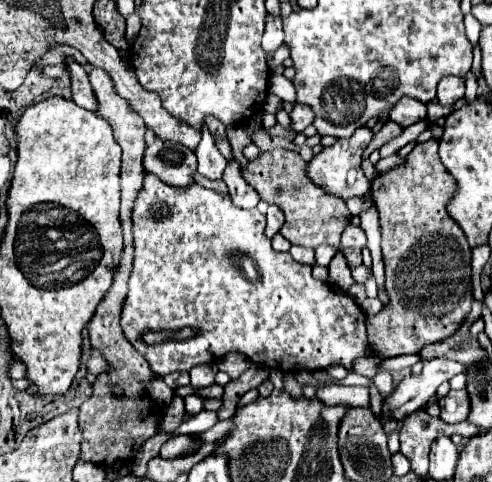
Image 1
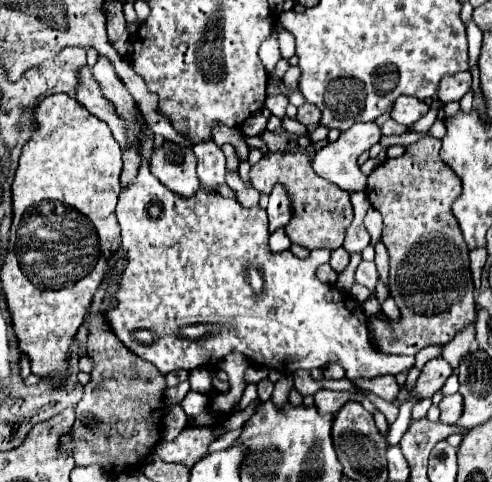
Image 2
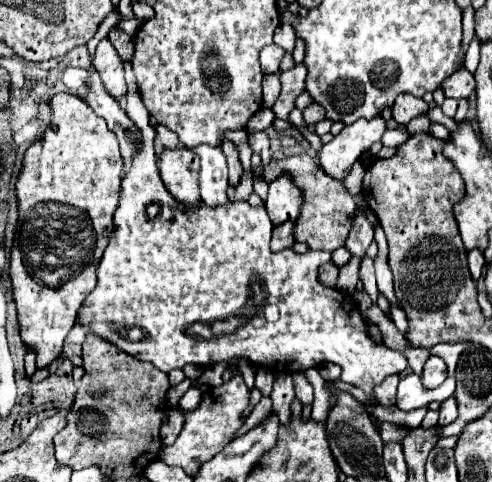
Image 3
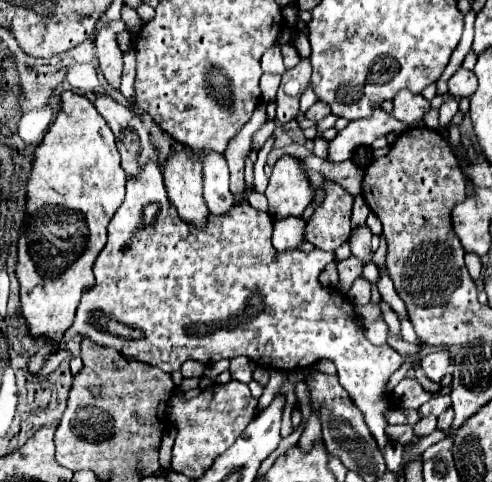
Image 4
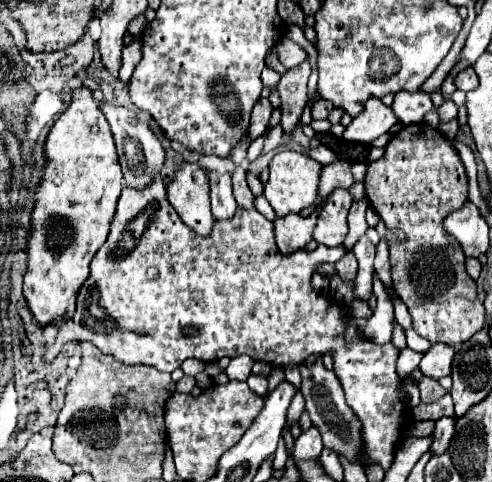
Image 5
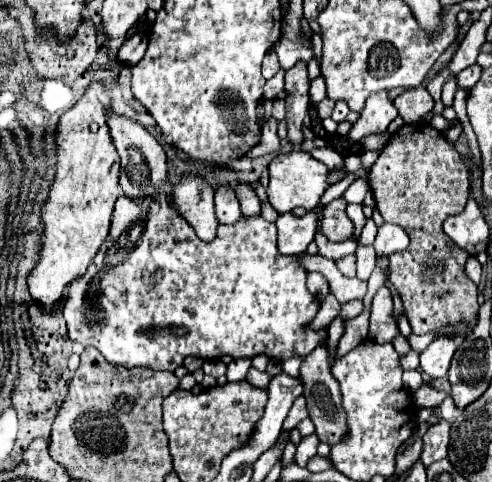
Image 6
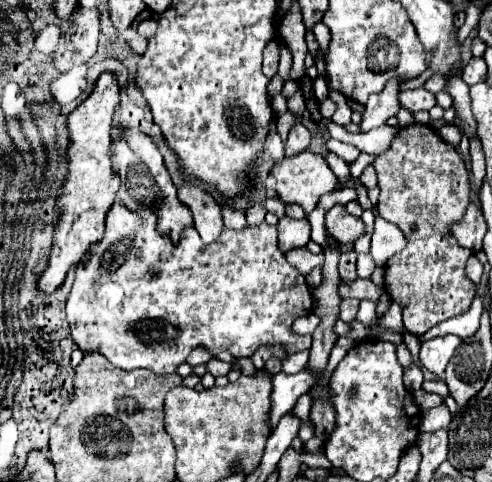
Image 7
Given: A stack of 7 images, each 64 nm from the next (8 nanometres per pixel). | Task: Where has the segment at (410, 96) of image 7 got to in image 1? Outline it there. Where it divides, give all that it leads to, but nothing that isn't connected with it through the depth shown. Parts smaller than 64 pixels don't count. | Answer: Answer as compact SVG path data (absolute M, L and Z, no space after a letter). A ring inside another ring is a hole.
M402 98L390 112L390 120L400 126L412 126L426 118L426 106L412 98Z

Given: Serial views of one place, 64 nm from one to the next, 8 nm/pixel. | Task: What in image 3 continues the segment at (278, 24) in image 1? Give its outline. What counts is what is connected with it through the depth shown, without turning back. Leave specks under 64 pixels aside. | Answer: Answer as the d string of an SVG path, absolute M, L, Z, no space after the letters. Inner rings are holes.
M270 44L266 46L262 52L260 52L260 62L262 62L262 68L266 74L278 74L278 66L280 66L280 60L284 56L284 50L276 44Z

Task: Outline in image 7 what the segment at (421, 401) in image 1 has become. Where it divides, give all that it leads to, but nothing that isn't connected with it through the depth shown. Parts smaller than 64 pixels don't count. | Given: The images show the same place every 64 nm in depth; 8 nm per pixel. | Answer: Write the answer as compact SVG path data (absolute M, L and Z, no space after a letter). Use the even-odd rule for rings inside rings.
M454 334L438 336L438 338L434 338L434 340L424 342L422 348L420 348L420 354L418 354L422 366L424 366L428 372L432 372L432 374L442 376L448 360L452 358L452 354L454 354L454 350L458 348L460 342L462 342L462 340L460 340L458 336L454 336Z

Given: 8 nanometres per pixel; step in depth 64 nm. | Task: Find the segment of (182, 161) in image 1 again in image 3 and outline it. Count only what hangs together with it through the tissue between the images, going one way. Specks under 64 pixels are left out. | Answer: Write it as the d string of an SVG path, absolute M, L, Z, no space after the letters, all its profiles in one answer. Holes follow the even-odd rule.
M164 148L158 158L158 172L168 192L172 192L176 200L182 200L182 204L192 208L200 204L198 168L200 160L196 160L196 154L188 148Z

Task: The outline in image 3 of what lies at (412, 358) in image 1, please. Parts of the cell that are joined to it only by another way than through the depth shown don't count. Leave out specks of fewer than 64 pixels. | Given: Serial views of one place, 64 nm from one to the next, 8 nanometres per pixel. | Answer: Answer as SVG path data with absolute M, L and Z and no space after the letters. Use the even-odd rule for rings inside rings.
M126 62L124 70L128 80L126 114L132 116L134 126L142 134L142 142L138 152L134 154L128 174L122 180L120 202L114 214L116 232L112 234L112 240L100 260L98 286L84 302L78 324L88 326L92 332L104 336L106 340L112 340L112 344L116 344L130 356L152 362L158 370L166 374L174 368L184 368L184 364L196 364L202 368L216 362L226 362L230 358L246 358L262 368L266 366L268 370L290 374L306 371L328 361L342 366L340 380L354 384L368 394L374 394L374 384L380 384L390 374L400 374L400 370L406 370L408 360L404 354L376 344L368 336L366 320L358 312L358 304L356 300L352 300L352 294L338 288L328 288L316 280L318 266L330 262L330 252L272 252L268 244L274 226L264 206L250 206L248 202L226 202L216 208L210 208L206 204L200 204L198 208L186 208L164 188L160 174L156 172L156 130L150 124L150 114L134 88L136 76L132 72L132 64ZM270 304L278 306L278 320L266 318L266 306ZM222 320L234 322L226 324L226 336L212 334L210 338L198 338L186 332L192 324L200 322L212 326L214 322ZM134 326L142 328L148 338L140 342L130 342L118 330Z

